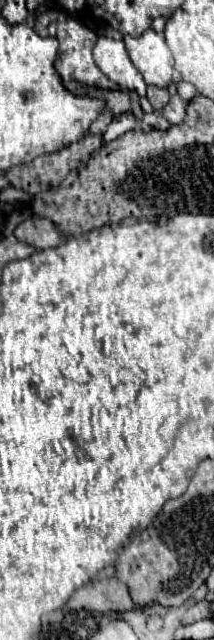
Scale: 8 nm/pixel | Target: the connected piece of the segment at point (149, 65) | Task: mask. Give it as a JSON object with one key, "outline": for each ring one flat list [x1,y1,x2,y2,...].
{"outline":[[147,29,139,37,123,35,129,59,143,75,147,85,167,87,173,81,173,53,165,43,165,37,153,29]]}

